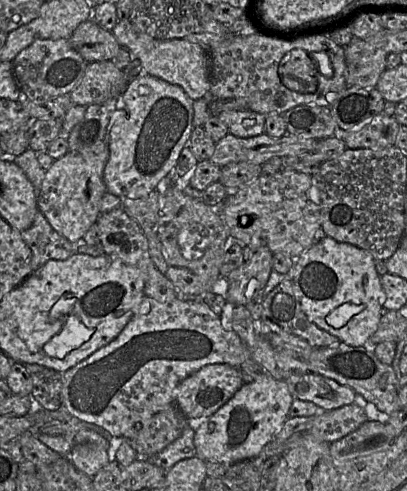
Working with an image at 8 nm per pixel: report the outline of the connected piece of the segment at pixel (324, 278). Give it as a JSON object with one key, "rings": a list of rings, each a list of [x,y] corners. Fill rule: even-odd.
{"rings":[[[324,236],[293,265],[293,291],[307,319],[351,346],[363,346],[377,330],[385,292],[372,255],[352,244]]]}

